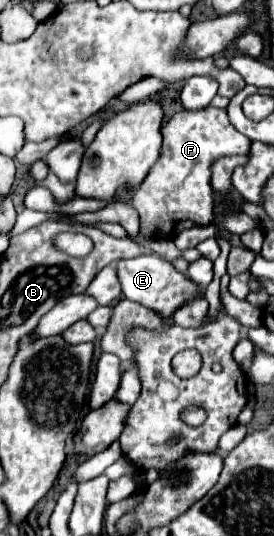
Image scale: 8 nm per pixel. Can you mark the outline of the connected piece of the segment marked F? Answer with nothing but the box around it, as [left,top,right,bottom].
[130,106,252,240]

